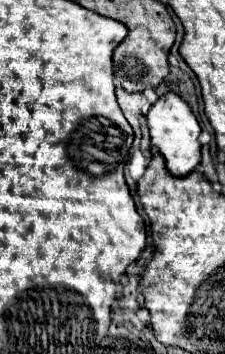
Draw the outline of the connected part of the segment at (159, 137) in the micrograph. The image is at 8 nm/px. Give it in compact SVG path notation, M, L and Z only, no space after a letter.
M166 92L164 96L158 98L158 102L150 108L146 114L148 118L148 128L150 128L150 138L152 144L160 150L160 154L166 158L166 168L172 176L186 176L190 174L198 164L200 164L200 124L196 116L192 114L190 106L174 92Z

